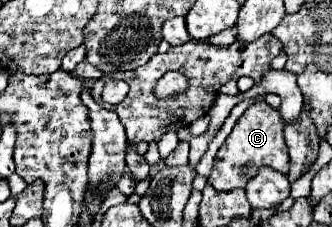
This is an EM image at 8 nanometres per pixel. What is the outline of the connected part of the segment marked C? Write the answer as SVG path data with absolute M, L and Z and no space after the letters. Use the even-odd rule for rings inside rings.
M256 101L246 109L246 113L238 119L236 127L220 147L214 167L210 171L208 183L220 191L232 191L236 187L244 187L258 167L268 165L280 173L288 173L288 149L284 143L284 121L276 109L272 109L266 101ZM250 167L250 169L244 169Z

